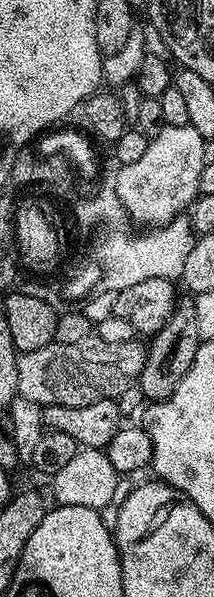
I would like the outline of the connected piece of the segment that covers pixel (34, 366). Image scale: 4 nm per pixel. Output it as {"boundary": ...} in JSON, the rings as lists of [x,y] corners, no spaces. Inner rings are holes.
{"boundary":[[[96,336],[80,344],[52,341],[36,352],[18,355],[18,393],[41,406],[83,406],[96,400],[117,399],[137,383],[146,363],[147,347],[135,340],[128,344],[106,344]]]}

